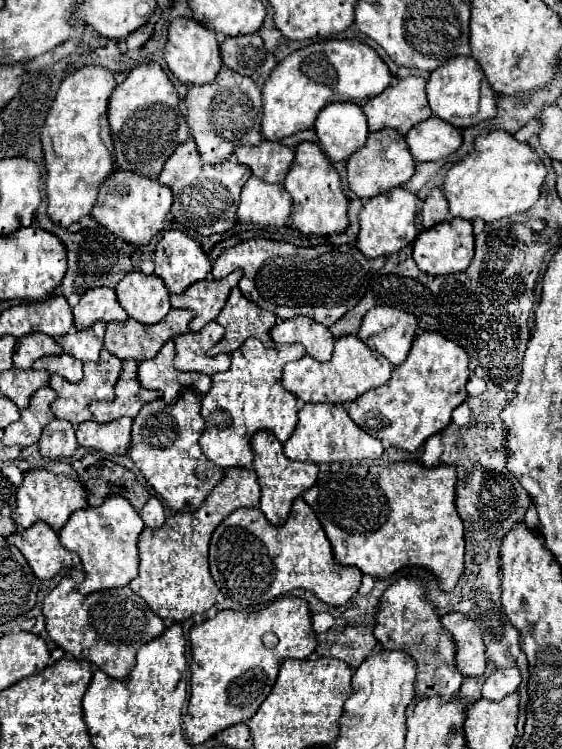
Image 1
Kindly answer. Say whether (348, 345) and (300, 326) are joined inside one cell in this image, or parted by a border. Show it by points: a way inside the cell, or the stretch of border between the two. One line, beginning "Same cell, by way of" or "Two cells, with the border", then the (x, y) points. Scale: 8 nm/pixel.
Two cells, with the border (307, 354), (310, 357), (314, 357), (314, 359), (317, 359), (321, 362), (329, 361), (332, 358), (334, 352), (335, 338)

